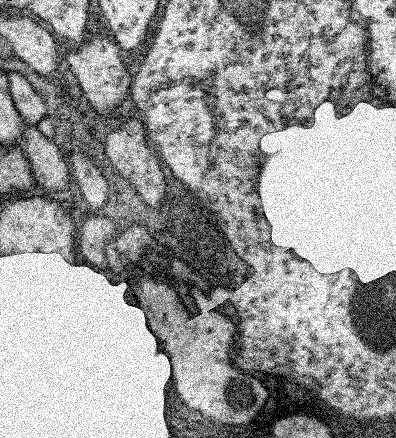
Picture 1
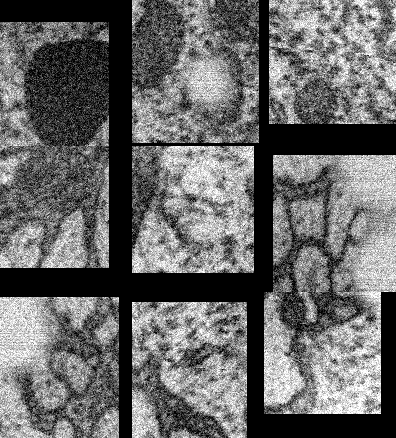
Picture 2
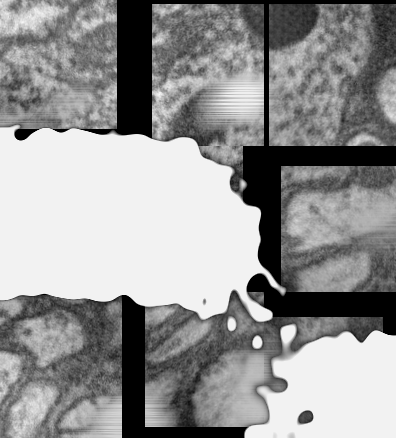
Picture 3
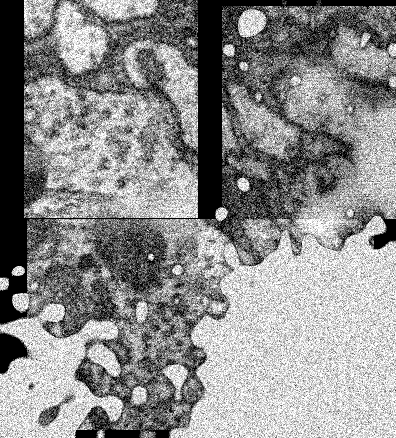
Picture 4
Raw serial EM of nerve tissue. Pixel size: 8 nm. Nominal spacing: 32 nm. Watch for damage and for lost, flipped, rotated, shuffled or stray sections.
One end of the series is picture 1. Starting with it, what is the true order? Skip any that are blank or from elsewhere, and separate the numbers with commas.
1, 3, 2, 4

